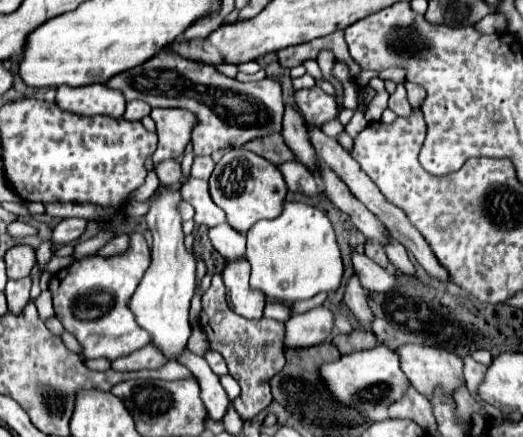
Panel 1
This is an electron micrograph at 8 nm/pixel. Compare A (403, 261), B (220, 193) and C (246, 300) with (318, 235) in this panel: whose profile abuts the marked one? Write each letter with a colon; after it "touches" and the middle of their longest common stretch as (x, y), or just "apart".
A: apart
B: touches (267, 219)
C: touches (249, 280)

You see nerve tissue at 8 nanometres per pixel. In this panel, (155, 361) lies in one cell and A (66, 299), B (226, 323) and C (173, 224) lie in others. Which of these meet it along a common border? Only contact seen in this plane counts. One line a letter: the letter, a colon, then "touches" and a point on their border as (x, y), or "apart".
A: touches (130, 353)
B: apart
C: touches (160, 351)

